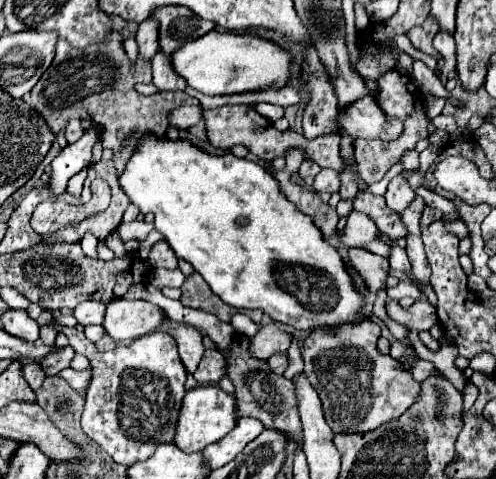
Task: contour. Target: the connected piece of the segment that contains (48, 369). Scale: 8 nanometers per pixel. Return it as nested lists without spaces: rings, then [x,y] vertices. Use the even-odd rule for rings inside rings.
[[[60,347],[60,349],[54,351],[52,355],[44,357],[44,359],[40,361],[40,365],[42,365],[46,377],[52,377],[52,375],[58,375],[62,369],[66,369],[66,367],[70,365],[72,357],[74,357],[74,349],[72,349],[72,347]]]

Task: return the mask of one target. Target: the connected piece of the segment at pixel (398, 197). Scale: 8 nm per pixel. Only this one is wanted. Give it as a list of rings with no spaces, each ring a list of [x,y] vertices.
[[[398,175],[390,179],[384,198],[387,206],[400,214],[414,200],[414,189],[402,175]]]

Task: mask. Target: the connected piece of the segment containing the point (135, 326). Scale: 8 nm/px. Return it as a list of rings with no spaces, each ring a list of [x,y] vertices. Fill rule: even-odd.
[[[112,299],[106,305],[102,327],[114,341],[130,341],[160,329],[164,321],[162,309],[148,301]]]

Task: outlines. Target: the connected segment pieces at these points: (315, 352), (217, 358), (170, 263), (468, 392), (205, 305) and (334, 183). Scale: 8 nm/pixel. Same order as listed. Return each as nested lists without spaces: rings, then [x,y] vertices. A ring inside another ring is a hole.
[[[364,319],[354,327],[336,331],[314,331],[304,339],[302,359],[304,373],[312,379],[322,405],[326,423],[334,433],[368,433],[380,425],[398,419],[420,397],[420,383],[412,373],[400,371],[400,363],[390,355],[380,355],[376,341],[380,327]]]
[[[208,349],[208,355],[202,357],[194,379],[204,385],[204,383],[218,383],[226,375],[226,359],[220,355],[218,349]]]
[[[158,241],[158,243],[152,247],[148,261],[150,261],[154,267],[164,267],[164,269],[176,269],[176,267],[178,267],[178,257],[176,257],[176,253],[168,247],[166,241]]]
[[[467,380],[463,395],[464,412],[467,412],[472,407],[478,397],[478,394],[478,388],[470,380]]]
[[[192,273],[190,277],[186,277],[184,285],[182,285],[182,299],[180,303],[184,307],[192,307],[192,309],[200,309],[206,313],[216,315],[220,321],[230,323],[230,315],[236,313],[234,307],[228,307],[226,303],[220,303],[220,299],[216,299],[212,295],[212,291],[208,291],[204,279],[200,279],[198,273]]]
[[[322,169],[316,177],[314,177],[314,191],[316,193],[336,193],[340,183],[338,183],[338,171],[332,169]]]

